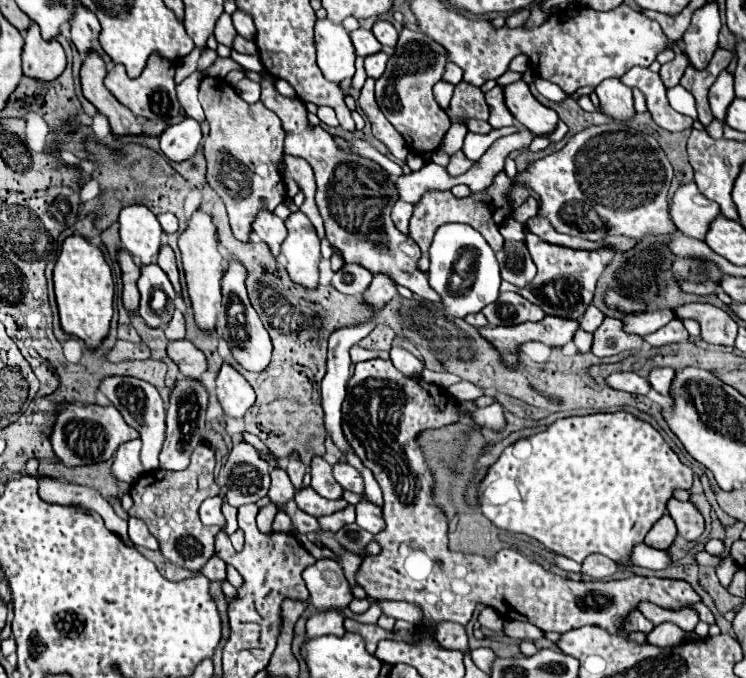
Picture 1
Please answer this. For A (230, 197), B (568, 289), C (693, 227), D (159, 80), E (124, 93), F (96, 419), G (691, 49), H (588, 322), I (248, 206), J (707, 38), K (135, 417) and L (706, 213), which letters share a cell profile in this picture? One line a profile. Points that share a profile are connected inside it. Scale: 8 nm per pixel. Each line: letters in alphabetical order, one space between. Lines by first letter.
A I
B
C L
D E
F
G J
H
K

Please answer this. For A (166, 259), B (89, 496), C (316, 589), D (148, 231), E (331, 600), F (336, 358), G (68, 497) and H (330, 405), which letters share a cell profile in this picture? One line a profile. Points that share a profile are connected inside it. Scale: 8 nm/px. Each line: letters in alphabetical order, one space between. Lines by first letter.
A
B G
C E
D
F H

